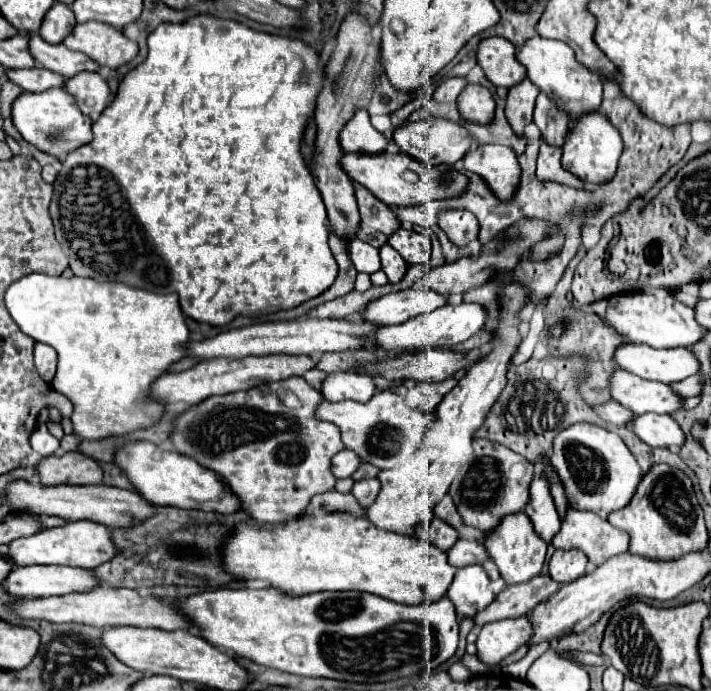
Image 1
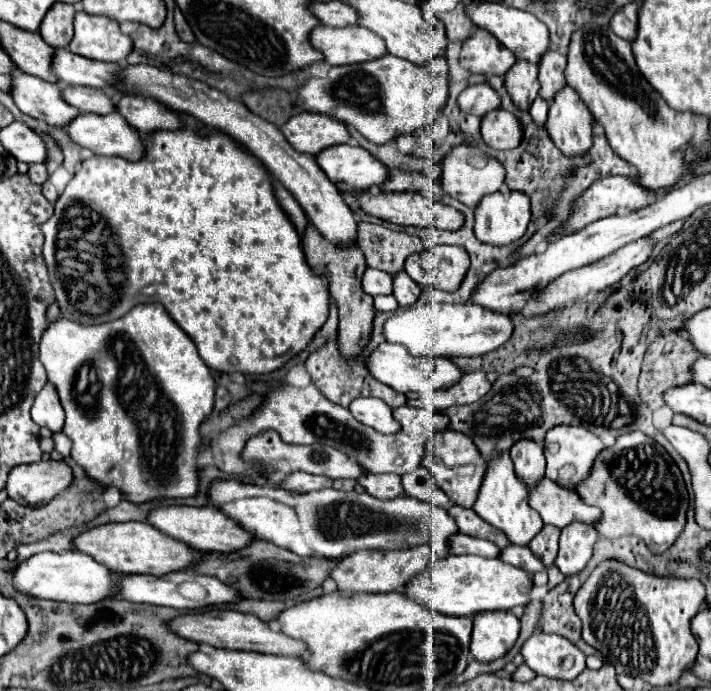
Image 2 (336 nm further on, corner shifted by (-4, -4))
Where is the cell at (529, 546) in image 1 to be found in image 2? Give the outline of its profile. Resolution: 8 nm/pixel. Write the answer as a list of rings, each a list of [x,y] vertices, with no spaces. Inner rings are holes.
[[[508,452],[496,454],[492,460],[488,460],[486,466],[488,468],[484,472],[484,480],[482,480],[482,486],[480,486],[480,492],[478,492],[478,498],[472,506],[472,510],[478,516],[482,516],[482,520],[492,524],[494,528],[500,528],[502,532],[506,532],[506,536],[512,544],[526,546],[532,540],[532,536],[536,536],[542,528],[542,520],[540,520],[538,512],[528,506],[528,488],[514,474],[514,466],[512,466]]]

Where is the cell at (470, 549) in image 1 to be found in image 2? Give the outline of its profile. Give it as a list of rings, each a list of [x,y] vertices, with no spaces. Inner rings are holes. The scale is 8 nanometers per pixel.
[[[510,544],[508,548],[502,550],[502,556],[500,556],[504,562],[516,566],[516,568],[524,568],[526,572],[542,572],[546,570],[544,562],[540,560],[540,556],[536,556],[528,546],[514,546]]]

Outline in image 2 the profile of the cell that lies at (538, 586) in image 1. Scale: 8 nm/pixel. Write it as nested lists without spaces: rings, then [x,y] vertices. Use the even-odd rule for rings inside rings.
[[[544,524],[542,530],[540,530],[540,534],[536,534],[530,540],[528,546],[538,556],[544,556],[544,564],[552,566],[554,564],[554,558],[556,558],[556,548],[558,548],[558,536],[560,536],[560,528],[550,526],[550,524]]]

